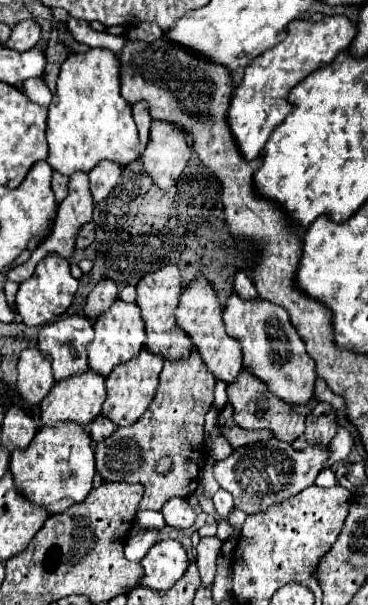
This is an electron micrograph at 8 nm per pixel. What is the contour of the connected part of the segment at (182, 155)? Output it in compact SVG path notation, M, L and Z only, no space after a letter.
M152 121L150 143L144 151L142 163L146 173L160 189L170 189L186 167L192 151L188 145L188 133L174 125Z

